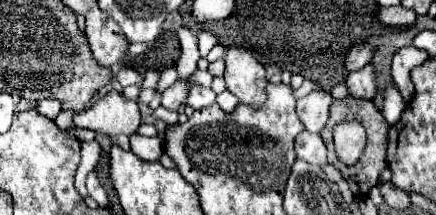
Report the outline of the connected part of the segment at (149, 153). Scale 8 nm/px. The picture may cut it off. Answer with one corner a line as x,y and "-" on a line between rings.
131,135
131,151
145,161
159,161
159,157
163,155
163,139

